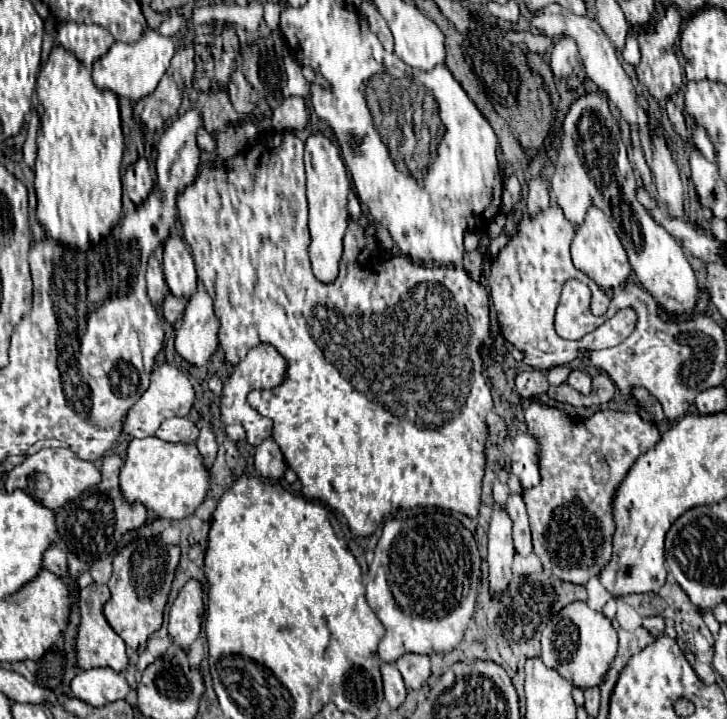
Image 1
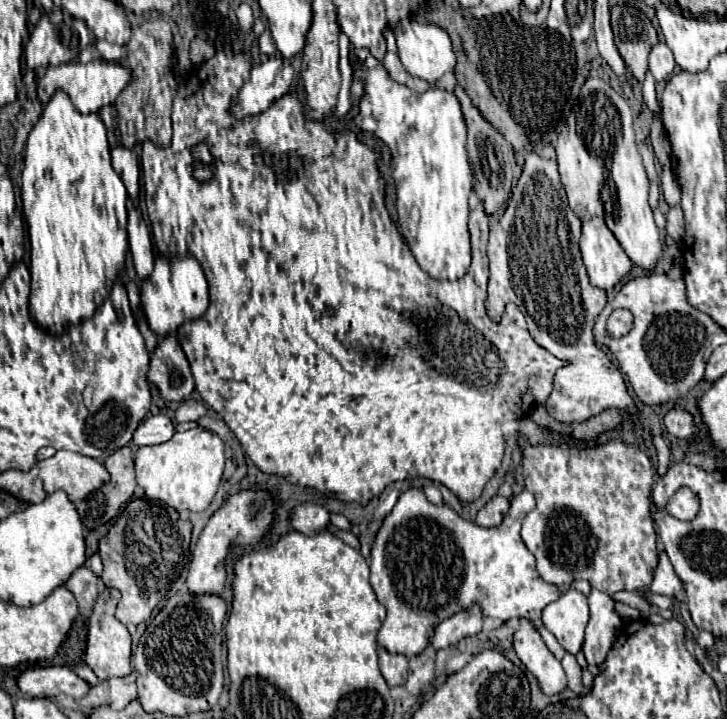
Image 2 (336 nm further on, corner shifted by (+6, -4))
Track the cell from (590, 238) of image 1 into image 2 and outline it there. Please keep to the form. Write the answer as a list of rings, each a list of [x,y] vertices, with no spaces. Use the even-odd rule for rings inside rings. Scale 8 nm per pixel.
[[[599,217],[583,223],[579,245],[589,279],[599,289],[611,291],[633,267],[615,235]]]

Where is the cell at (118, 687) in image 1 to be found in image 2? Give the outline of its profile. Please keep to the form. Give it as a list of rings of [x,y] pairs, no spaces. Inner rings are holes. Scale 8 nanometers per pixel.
[[[35,667],[35,669],[27,669],[17,677],[17,687],[29,699],[55,697],[59,693],[71,695],[73,699],[81,699],[89,691],[87,681],[79,679],[71,671],[71,667]]]

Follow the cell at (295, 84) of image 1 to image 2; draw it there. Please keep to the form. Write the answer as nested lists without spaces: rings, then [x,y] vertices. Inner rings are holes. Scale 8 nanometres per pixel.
[[[268,26],[259,36],[258,43],[259,47],[261,47],[261,53],[275,53],[275,45],[272,41],[271,32]]]

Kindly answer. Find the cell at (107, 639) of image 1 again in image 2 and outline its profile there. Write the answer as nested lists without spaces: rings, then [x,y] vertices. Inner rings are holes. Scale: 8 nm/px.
[[[105,587],[97,599],[93,615],[89,617],[85,663],[93,669],[93,673],[99,677],[99,681],[105,681],[111,677],[125,677],[131,673],[131,635],[129,635],[127,627],[115,617],[115,607],[117,607],[119,599],[121,599],[121,593],[117,589]]]

